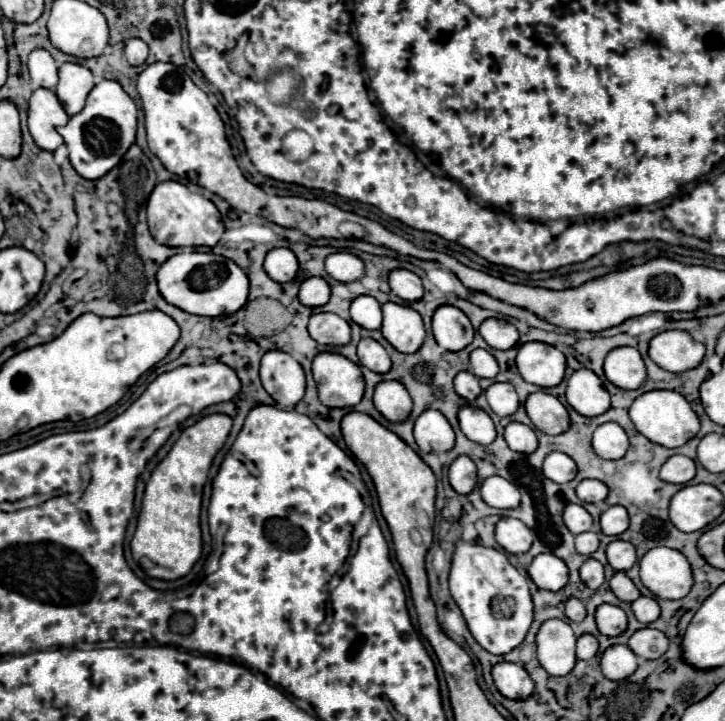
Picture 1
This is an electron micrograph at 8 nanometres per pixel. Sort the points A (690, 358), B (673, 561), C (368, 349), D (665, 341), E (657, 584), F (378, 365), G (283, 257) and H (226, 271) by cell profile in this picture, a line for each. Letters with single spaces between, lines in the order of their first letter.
A D
B E
C F
G
H

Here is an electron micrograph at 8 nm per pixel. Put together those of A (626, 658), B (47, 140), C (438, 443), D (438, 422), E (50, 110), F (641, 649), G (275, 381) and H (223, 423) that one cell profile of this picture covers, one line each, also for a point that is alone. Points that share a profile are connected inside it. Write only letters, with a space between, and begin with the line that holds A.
A
B E
C D
F
G
H

